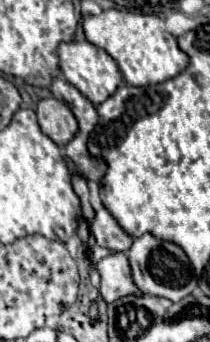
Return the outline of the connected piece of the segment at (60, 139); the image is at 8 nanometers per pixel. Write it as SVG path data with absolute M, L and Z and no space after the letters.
M42 99L36 107L38 125L56 145L64 147L78 131L78 121L70 107L58 99Z

